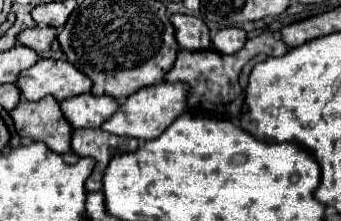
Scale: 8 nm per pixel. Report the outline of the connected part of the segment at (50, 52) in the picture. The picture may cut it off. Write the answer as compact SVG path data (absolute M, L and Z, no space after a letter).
M37 25L33 29L25 29L17 35L17 41L21 45L31 47L37 51L39 57L51 57L51 59L61 59L63 49L57 41L57 29L49 25Z

